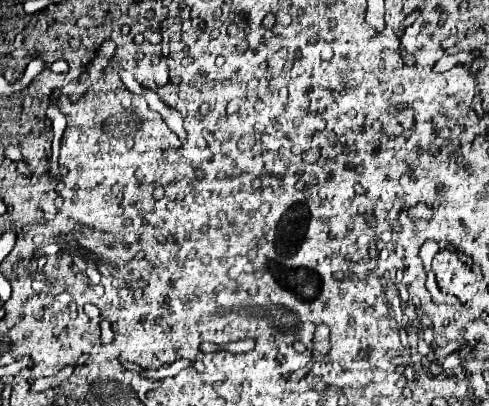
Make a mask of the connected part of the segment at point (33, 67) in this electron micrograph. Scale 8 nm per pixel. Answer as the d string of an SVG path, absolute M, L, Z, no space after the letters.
M35 57L32 61L27 65L24 71L24 80L28 79L29 82L39 73L41 69L45 66L45 62L40 57Z

